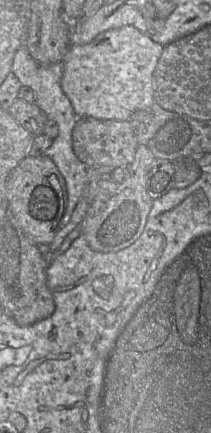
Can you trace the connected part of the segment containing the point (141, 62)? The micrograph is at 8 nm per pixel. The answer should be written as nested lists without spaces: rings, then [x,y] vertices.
[[[122,26],[100,33],[85,45],[72,45],[64,58],[61,86],[70,99],[78,117],[96,119],[131,120],[141,110],[157,103],[155,70],[165,45],[155,42],[134,26]]]

